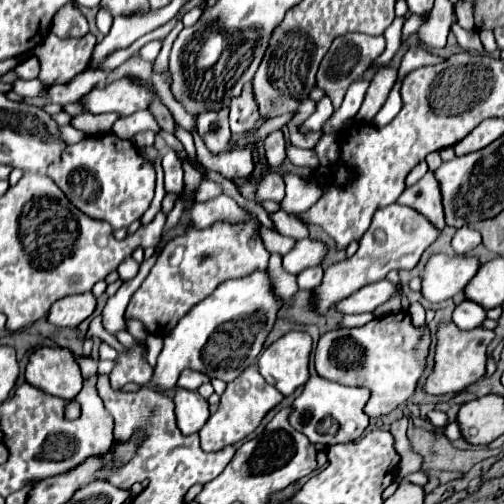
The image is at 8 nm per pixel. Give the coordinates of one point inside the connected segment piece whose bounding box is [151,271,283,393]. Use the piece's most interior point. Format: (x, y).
(220, 336)

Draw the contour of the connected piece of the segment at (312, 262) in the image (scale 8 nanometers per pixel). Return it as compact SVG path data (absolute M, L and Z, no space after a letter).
M305 239L297 241L295 247L283 257L283 269L291 275L299 275L307 267L317 267L327 253L327 247L321 241Z

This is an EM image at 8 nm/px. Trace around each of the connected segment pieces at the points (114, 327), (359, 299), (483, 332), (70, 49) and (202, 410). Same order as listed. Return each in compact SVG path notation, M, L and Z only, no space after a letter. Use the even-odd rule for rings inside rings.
M157 247L155 248L154 254L141 263L141 269L139 273L131 279L131 281L125 281L121 285L121 289L109 297L103 313L101 313L101 319L103 319L103 329L109 331L109 333L117 333L121 329L125 329L125 321L123 321L123 315L125 315L125 307L129 305L129 299L131 295L137 291L137 287L143 283L143 279L149 275L151 271L151 265L156 262L159 253L157 253Z
M381 279L377 283L369 283L355 291L353 295L341 299L335 309L343 315L355 315L355 313L367 313L375 311L381 303L385 303L395 293L395 285L387 279Z
M439 323L437 325L437 345L435 345L435 365L431 375L423 383L423 391L429 395L447 395L459 393L467 385L485 377L485 361L487 361L487 345L495 337L489 329L473 329L461 331L453 323Z
M49 33L45 41L32 51L41 63L39 79L47 85L69 83L89 67L93 49L95 37L91 33L79 39L59 39L55 33Z
M177 387L173 403L175 403L177 427L181 429L183 435L197 433L209 419L209 405L197 391Z

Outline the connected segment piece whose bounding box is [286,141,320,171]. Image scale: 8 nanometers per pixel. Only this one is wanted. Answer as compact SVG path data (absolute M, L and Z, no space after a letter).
M289 141L286 144L286 157L297 167L309 167L315 171L319 167L319 160L313 150L300 149L293 146Z

